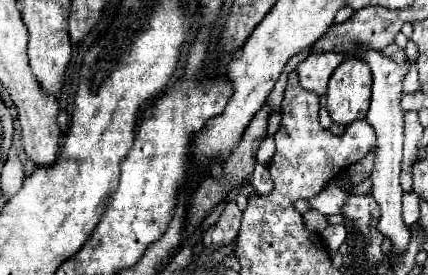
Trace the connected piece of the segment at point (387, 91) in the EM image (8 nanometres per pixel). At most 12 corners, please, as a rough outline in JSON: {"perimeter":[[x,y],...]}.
{"perimeter":[[357,45],[373,73],[367,121],[377,133],[371,195],[377,229],[405,253],[401,221],[407,63]]}

